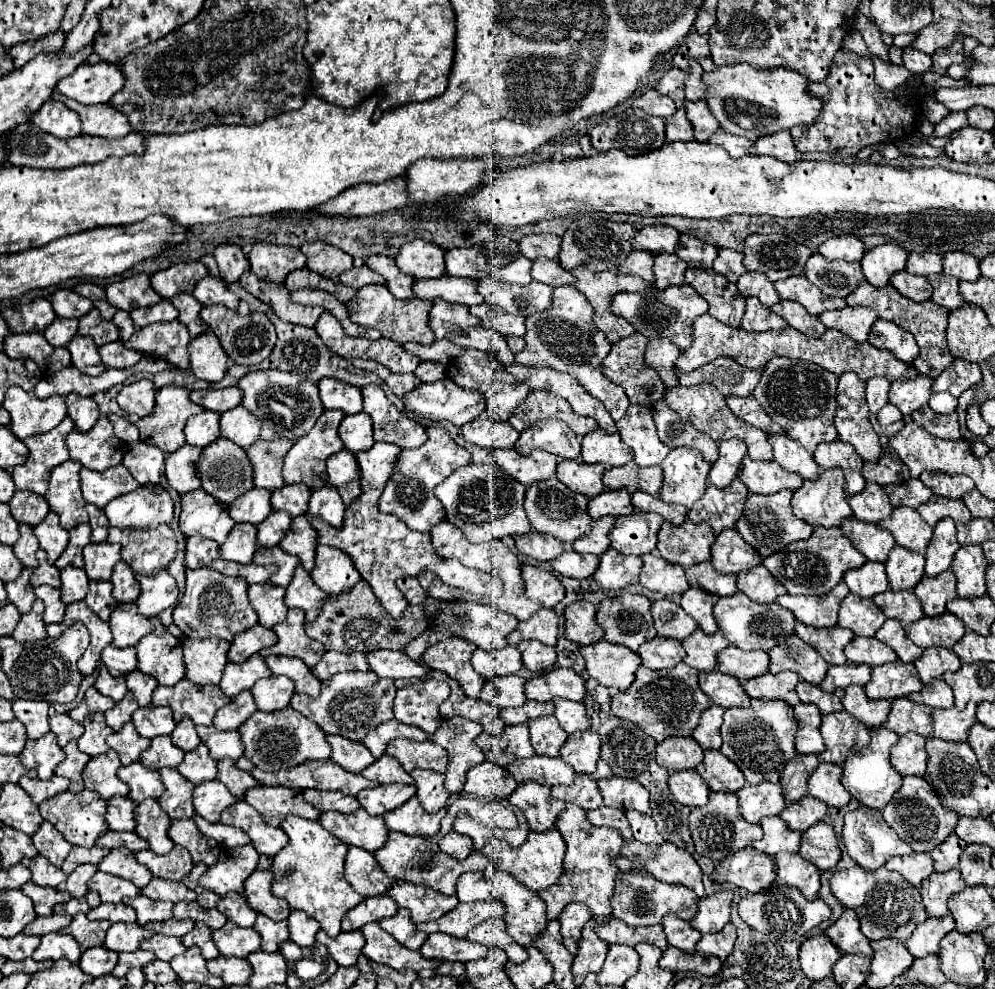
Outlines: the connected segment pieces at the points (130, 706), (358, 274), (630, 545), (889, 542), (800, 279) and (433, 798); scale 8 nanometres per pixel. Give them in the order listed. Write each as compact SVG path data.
M127 692L125 698L115 704L115 708L111 708L111 710L105 712L105 722L117 732L117 730L121 728L121 724L125 724L125 722L131 720L131 714L133 714L137 708L139 708L137 700L133 698L131 692Z
M361 266L361 268L351 268L351 270L343 272L341 282L343 282L345 286L355 288L355 290L359 290L359 288L363 288L363 286L367 286L367 284L385 284L383 276L379 276L377 272L369 270L367 266Z
M633 512L629 516L619 516L611 532L611 548L621 554L649 554L657 546L657 532L661 524L663 518L649 512Z
M855 516L843 520L841 530L867 560L885 562L889 550L895 546L895 540L887 530L883 530L879 524L861 522Z
M805 274L775 282L775 290L777 290L781 300L795 300L801 306L805 306L813 316L817 316L825 310L835 310L835 308L847 306L843 298L829 298L827 294L823 294L817 286L813 286L805 278Z
M415 768L411 772L415 786L417 786L417 798L419 804L427 810L427 812L439 812L439 808L445 806L449 792L443 786L445 776L439 772L431 772L431 770L419 770Z

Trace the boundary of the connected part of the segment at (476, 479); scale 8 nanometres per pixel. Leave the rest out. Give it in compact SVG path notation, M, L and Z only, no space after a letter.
M495 462L491 464L467 464L445 478L437 488L435 496L443 502L447 510L447 520L455 524L469 542L483 544L491 540L501 540L505 536L519 536L531 532L529 518L523 510L525 486L505 478Z

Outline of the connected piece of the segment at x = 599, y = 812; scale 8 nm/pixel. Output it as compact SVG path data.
M601 806L601 808L597 808L597 810L587 812L587 818L589 818L589 822L595 824L595 826L615 828L625 842L633 842L633 834L631 834L631 828L629 828L629 822L627 822L623 810Z

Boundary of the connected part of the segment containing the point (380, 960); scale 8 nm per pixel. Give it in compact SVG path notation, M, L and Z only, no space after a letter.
M377 922L365 924L361 932L367 940L363 946L363 954L377 964L387 964L395 970L415 970L415 972L423 968L435 970L441 966L441 960L427 960L419 952L403 948L403 944L399 944L395 938L383 932Z

